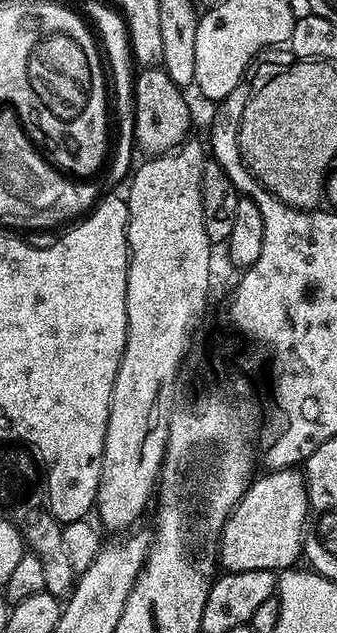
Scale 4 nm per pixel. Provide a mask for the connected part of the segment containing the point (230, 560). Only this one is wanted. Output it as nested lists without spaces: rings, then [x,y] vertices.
[[[281,468],[266,474],[252,479],[219,535],[217,560],[227,572],[287,570],[295,559],[303,556],[303,537],[309,519],[304,473],[295,468]]]

